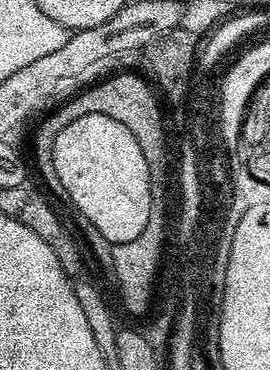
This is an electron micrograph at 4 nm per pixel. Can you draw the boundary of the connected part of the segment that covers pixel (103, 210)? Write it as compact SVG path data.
M99 114L80 116L72 120L60 136L56 136L49 158L58 177L57 185L62 186L63 192L70 197L73 209L86 216L109 242L128 241L152 221L152 202L146 199L146 180L150 177L150 169L144 160L144 152L140 152L140 144L136 144L136 136L132 136L124 124Z

